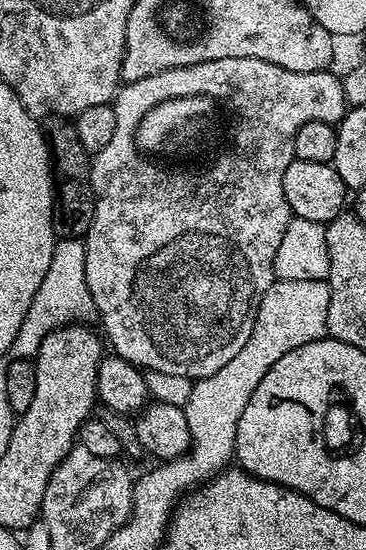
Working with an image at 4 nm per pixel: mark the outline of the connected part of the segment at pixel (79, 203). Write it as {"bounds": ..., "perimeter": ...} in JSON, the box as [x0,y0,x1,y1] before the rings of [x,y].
{"bounds":[41,115,95,239],"perimeter":[[[48,115],[42,120],[41,126],[51,153],[51,174],[55,184],[53,225],[56,236],[64,239],[86,236],[95,216],[95,187],[91,183],[92,156],[87,154],[85,145],[81,145],[81,137],[77,137],[77,129],[70,118]]]}

